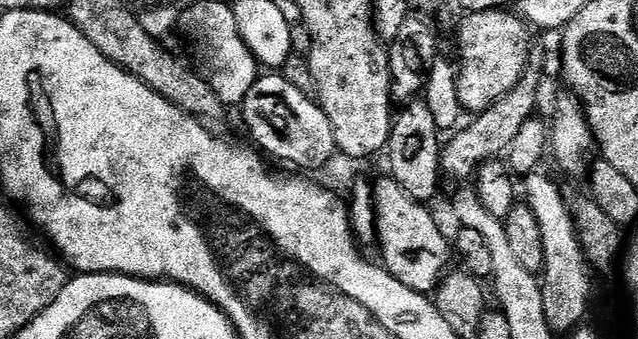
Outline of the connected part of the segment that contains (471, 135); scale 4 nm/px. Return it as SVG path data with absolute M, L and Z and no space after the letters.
M536 56L530 57L526 63L523 76L507 98L495 103L492 108L476 115L475 122L465 127L461 132L456 131L449 142L444 143L441 152L442 173L449 179L461 178L464 174L472 175L474 170L488 160L504 155L511 147L521 126L532 119L532 114L539 100L539 90L543 78L543 66Z

